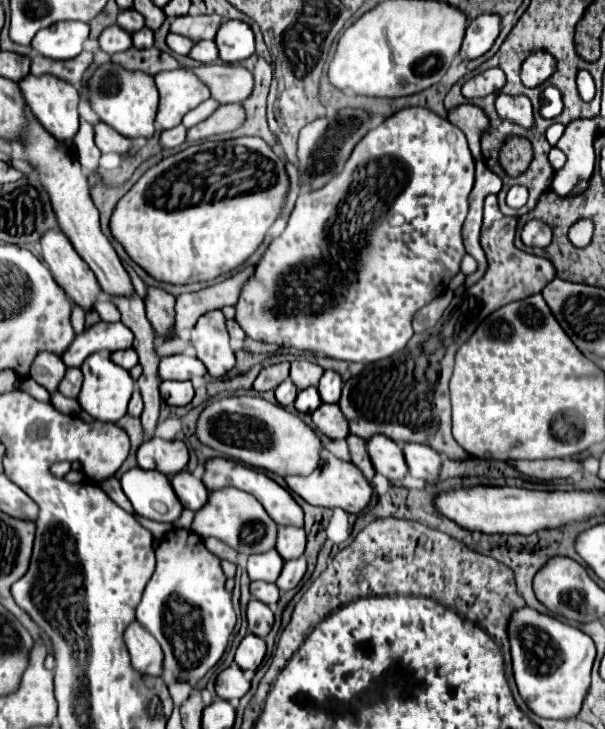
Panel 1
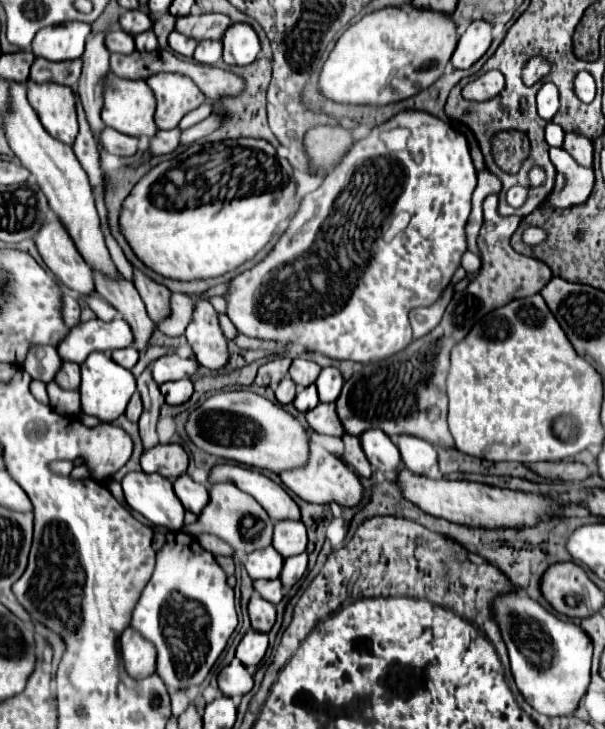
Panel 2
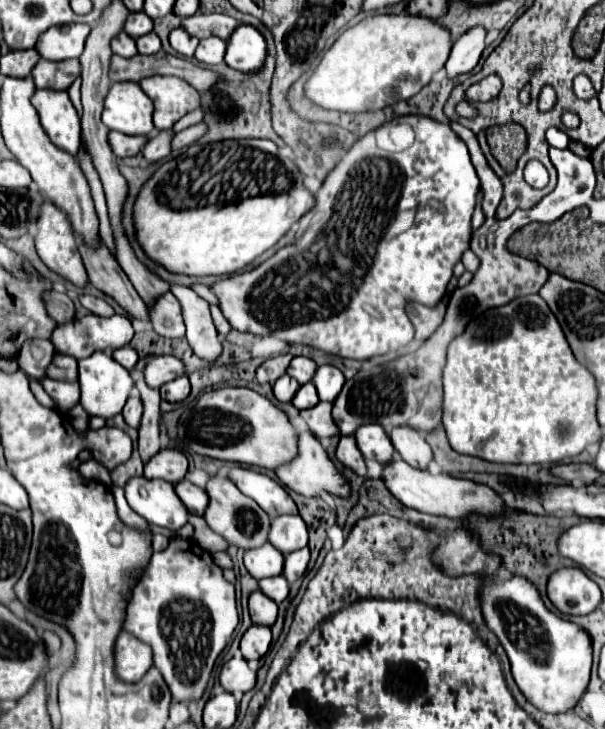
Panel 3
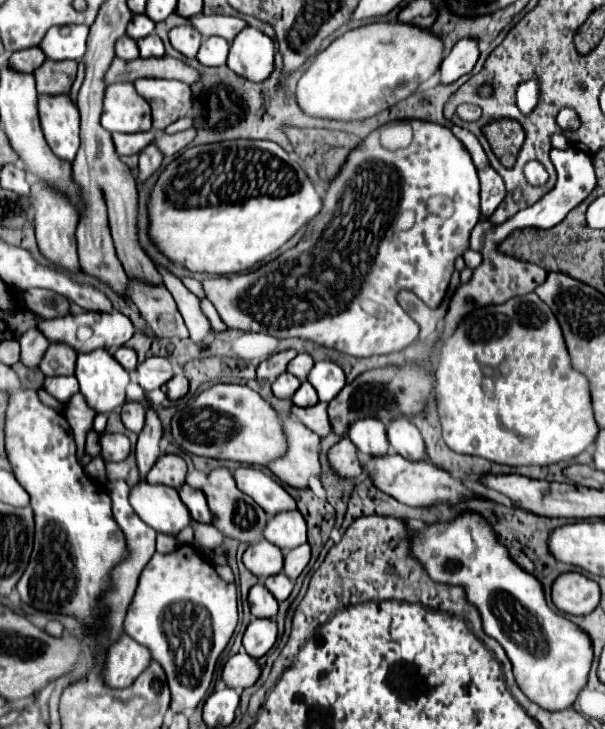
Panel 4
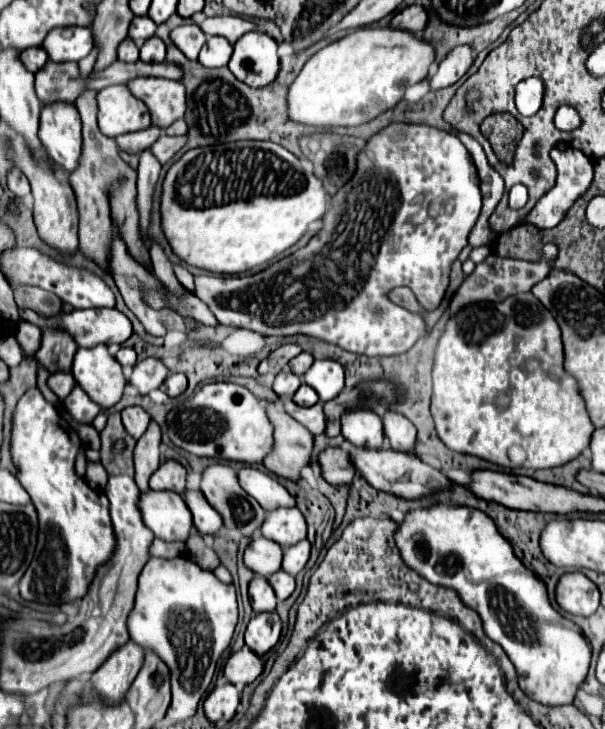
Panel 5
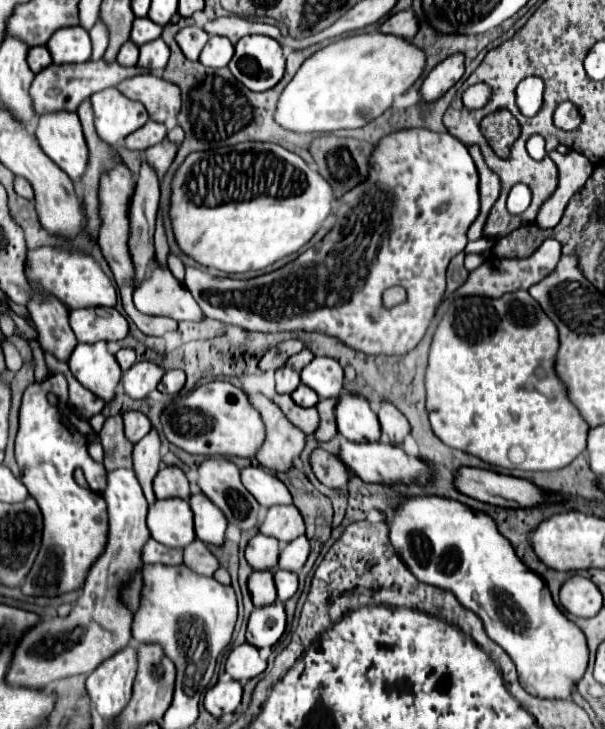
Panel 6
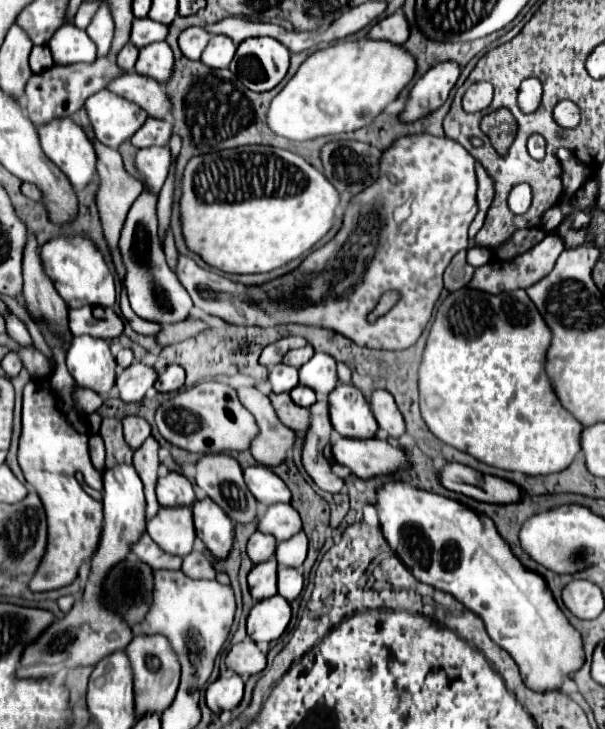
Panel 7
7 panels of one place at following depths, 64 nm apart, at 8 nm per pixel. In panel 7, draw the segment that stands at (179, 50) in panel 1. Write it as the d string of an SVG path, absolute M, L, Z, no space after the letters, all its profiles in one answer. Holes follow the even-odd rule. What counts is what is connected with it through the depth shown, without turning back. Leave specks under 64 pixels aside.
M192 26L192 28L186 28L180 38L178 38L178 44L180 44L180 50L186 58L190 60L198 60L204 52L204 48L208 46L210 42L210 36L204 28L200 26Z

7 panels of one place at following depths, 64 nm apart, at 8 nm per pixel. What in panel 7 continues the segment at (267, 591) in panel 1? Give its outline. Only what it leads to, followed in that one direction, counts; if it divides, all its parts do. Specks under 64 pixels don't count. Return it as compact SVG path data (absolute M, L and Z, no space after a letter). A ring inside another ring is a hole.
M286 566L278 568L278 594L280 596L292 602L302 592L302 586L304 586L304 576L300 570L286 568Z

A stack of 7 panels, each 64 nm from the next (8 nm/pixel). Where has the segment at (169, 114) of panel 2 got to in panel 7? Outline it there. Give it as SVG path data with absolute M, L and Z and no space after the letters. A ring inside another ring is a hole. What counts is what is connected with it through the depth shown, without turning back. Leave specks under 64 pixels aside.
M126 72L116 76L106 86L110 92L138 104L152 118L166 118L170 114L170 102L160 84L146 76L138 76L136 72Z

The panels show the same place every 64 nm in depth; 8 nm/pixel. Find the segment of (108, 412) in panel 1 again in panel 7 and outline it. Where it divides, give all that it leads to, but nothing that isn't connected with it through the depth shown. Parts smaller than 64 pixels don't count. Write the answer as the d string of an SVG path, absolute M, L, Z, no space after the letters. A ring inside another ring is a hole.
M74 336L68 350L66 350L66 366L72 374L72 378L84 386L84 388L90 388L98 394L102 392L108 392L112 386L114 386L114 380L116 380L116 360L114 356L110 354L110 348L108 348L108 342L102 340L102 338L92 338L92 336Z

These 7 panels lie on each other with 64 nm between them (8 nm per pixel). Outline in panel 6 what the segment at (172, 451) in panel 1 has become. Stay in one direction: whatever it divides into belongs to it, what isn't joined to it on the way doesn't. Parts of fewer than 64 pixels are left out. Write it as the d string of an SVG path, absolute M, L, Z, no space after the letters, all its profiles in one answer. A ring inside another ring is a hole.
M168 466L158 472L158 476L154 478L154 494L158 500L170 500L170 498L190 500L192 496L188 478L176 466Z

